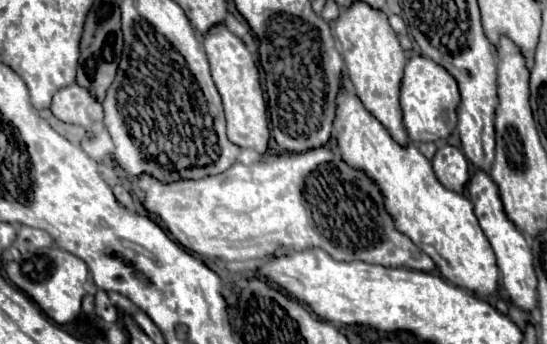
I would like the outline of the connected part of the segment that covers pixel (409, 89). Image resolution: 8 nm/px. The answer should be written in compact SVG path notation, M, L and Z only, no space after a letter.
M414 55L406 63L402 85L400 85L400 109L402 109L402 123L410 141L436 143L438 139L446 139L456 127L458 103L460 103L458 83L444 67L434 63L430 57L422 57L422 55Z

